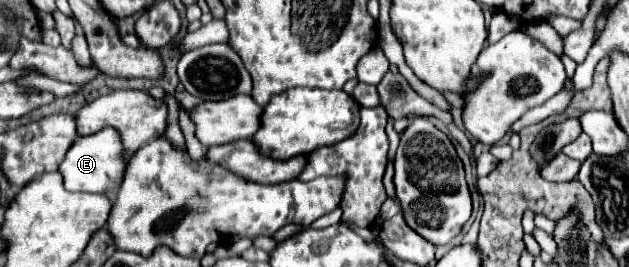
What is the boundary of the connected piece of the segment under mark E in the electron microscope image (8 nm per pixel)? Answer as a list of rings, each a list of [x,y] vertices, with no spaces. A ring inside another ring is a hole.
[[[102,129],[94,135],[78,137],[72,147],[68,149],[64,161],[60,163],[60,173],[64,179],[64,187],[68,191],[84,191],[84,193],[106,193],[116,191],[124,177],[124,163],[122,163],[122,143],[116,131]]]

